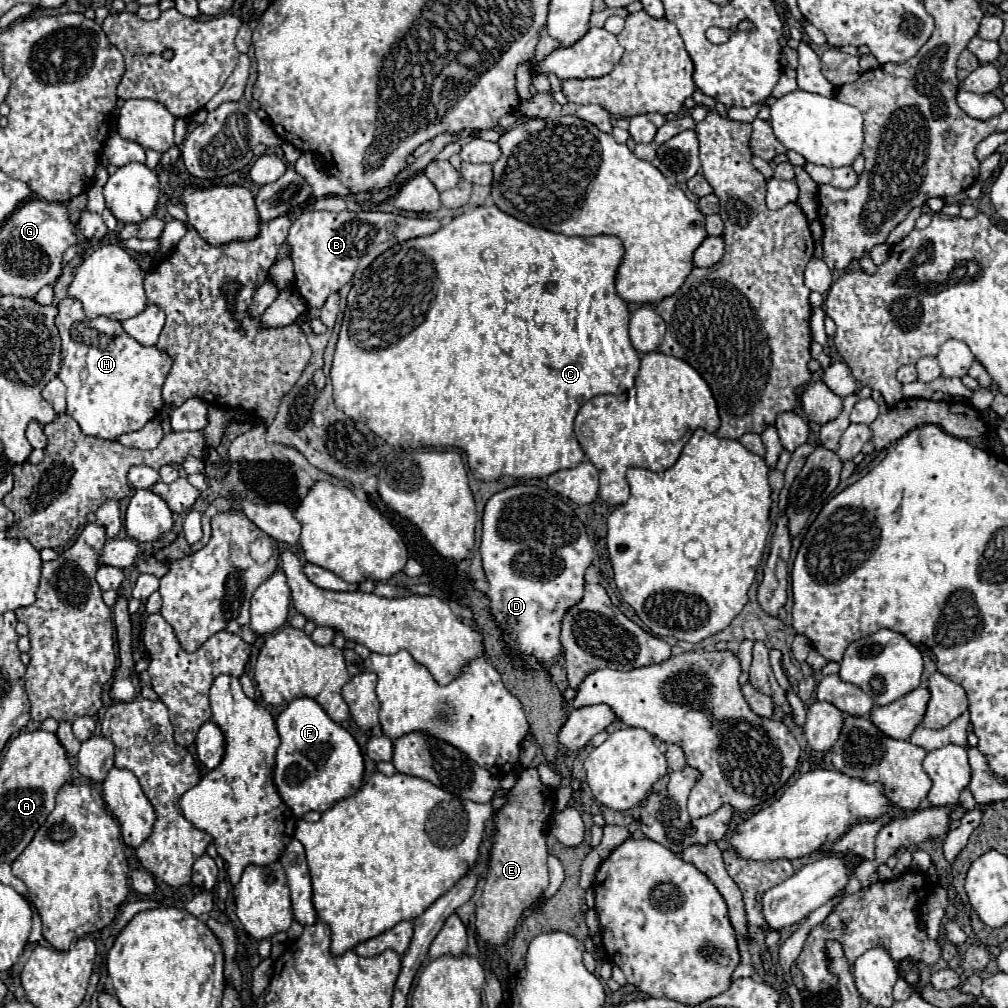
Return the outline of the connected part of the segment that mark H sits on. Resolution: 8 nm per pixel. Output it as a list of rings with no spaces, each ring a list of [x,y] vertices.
[[[73,297],[57,301],[55,325],[61,337],[59,379],[67,387],[67,413],[79,423],[85,435],[117,439],[149,423],[165,405],[161,397],[163,381],[173,359],[155,345],[145,347],[123,331],[119,321],[107,317],[89,319]]]

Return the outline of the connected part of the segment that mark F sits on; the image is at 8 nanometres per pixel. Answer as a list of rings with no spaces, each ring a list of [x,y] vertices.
[[[297,697],[293,699],[277,717],[275,721],[277,733],[281,737],[281,745],[277,749],[275,769],[273,769],[273,781],[275,787],[285,801],[285,805],[293,811],[295,817],[303,817],[307,811],[323,813],[331,809],[341,799],[349,797],[361,787],[363,781],[363,755],[357,745],[357,741],[335,721],[329,719],[329,715],[323,711],[323,707],[311,699],[311,697]]]

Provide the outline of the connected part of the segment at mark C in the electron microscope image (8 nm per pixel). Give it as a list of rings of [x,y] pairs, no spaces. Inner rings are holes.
[[[497,205],[475,207],[463,215],[457,215],[433,235],[415,237],[403,241],[401,245],[393,245],[381,253],[357,279],[353,279],[353,287],[347,295],[347,307],[331,365],[335,405],[347,415],[355,407],[359,415],[365,417],[367,427],[389,445],[463,449],[467,453],[471,473],[481,481],[495,481],[501,475],[511,475],[515,479],[541,479],[549,477],[553,471],[575,467],[585,455],[573,433],[577,409],[595,395],[621,395],[629,391],[639,371],[641,357],[631,345],[627,333],[629,309],[615,291],[615,275],[623,255],[623,243],[613,235],[565,237],[561,233],[523,223],[503,213]]]

